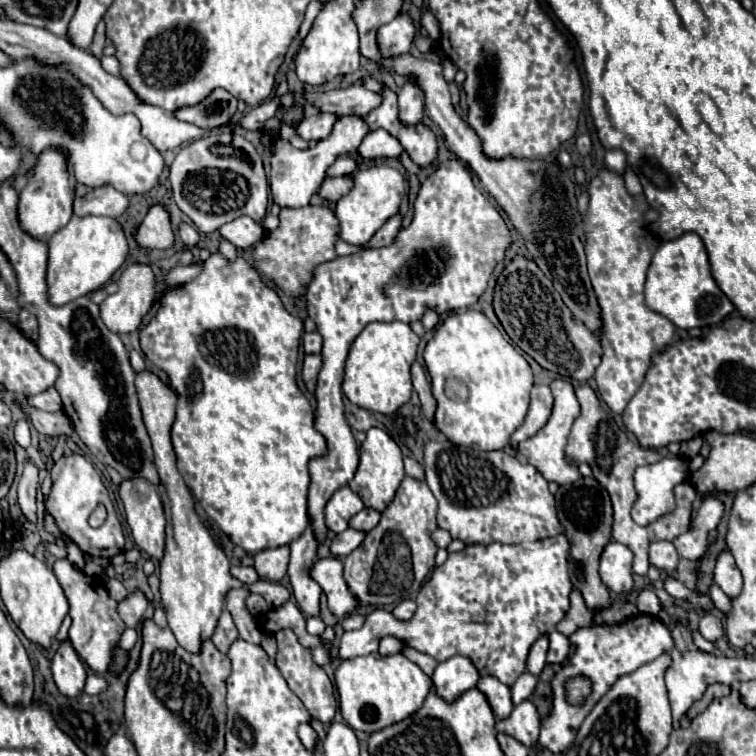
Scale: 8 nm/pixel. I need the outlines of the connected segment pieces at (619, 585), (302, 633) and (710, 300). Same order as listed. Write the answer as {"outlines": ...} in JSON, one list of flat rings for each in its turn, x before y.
{"outlines":[[[608,542,600,556,600,578,616,594,628,594,632,582,632,552,620,542]],[[290,600,286,604,282,604,280,608,272,608,266,614,260,614,258,622,264,624,266,634,276,634,284,628,290,628,296,632,296,636,304,648,316,648,316,638,306,632,306,618,298,610,298,606]],[[686,232,676,240,662,242,656,248,650,268,646,272,644,294,650,310,666,316,676,328,682,330,720,324,734,310,734,304,714,282,706,248,700,236,694,232]]]}

